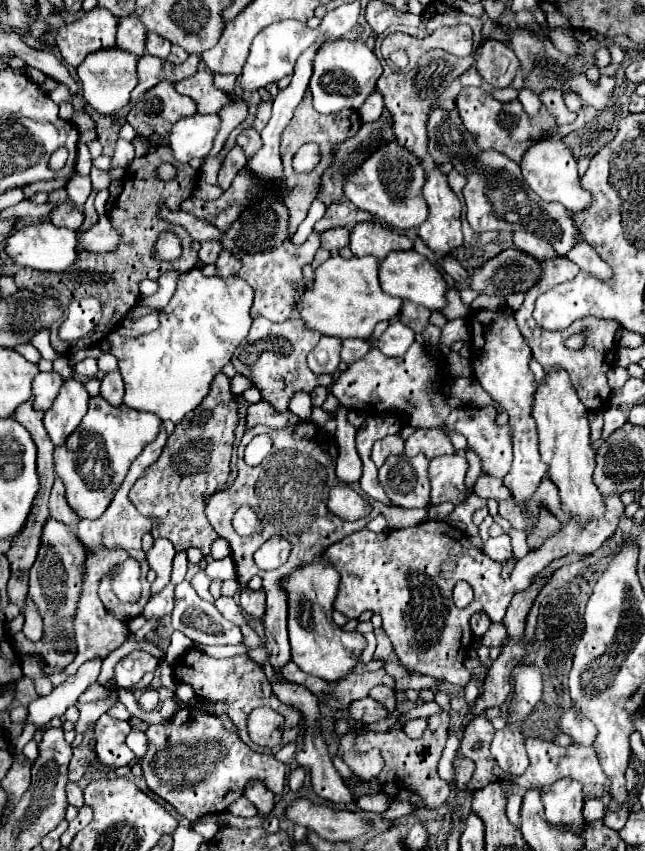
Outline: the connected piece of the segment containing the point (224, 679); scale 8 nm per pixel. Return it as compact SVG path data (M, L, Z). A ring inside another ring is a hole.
M191 648L185 656L181 656L175 662L175 678L181 680L181 682L191 684L193 690L195 690L195 694L201 696L201 698L205 698L205 700L211 700L211 702L223 700L223 702L227 702L227 716L237 726L241 740L254 751L260 752L260 746L252 742L245 728L247 728L247 716L257 706L269 706L269 708L273 708L273 710L277 710L277 712L283 714L285 723L282 738L283 743L281 744L285 745L289 742L295 742L297 736L299 736L299 732L301 732L299 730L301 716L299 714L285 714L287 706L281 704L275 698L275 694L271 690L271 684L269 684L265 672L263 672L263 668L255 660L251 660L249 656L245 656L245 654L217 660L217 658L211 658L211 656L203 654L203 652L199 652L197 648ZM221 690L225 690L225 692L221 694Z

